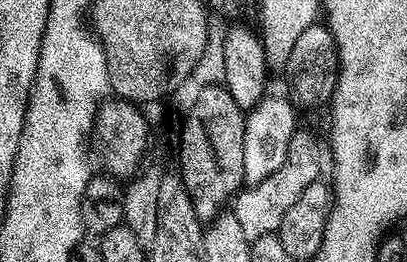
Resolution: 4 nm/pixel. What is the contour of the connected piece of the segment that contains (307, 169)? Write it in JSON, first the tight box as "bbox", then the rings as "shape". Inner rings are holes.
{"bbox":[231,127,323,242],"shape":[[[298,127],[287,143],[287,159],[283,159],[283,167],[267,175],[267,179],[263,179],[258,185],[242,188],[236,194],[231,212],[235,219],[239,219],[243,235],[247,235],[249,242],[263,239],[263,235],[276,233],[283,223],[283,215],[287,215],[287,211],[295,204],[295,199],[299,199],[299,195],[303,195],[304,189],[311,187],[311,183],[322,180],[321,149],[323,153],[322,138],[320,141],[311,130]]]}

